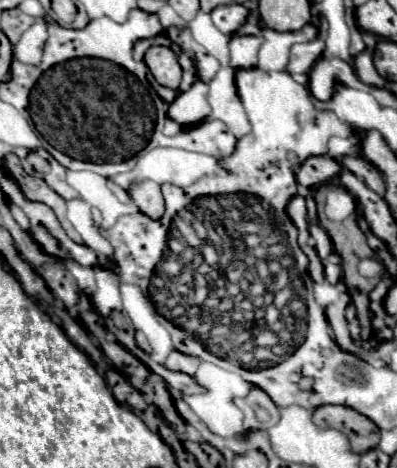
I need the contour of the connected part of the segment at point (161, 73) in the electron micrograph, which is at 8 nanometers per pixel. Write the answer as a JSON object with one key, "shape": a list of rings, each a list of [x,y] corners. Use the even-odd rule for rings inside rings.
{"shape":[[[153,45],[145,53],[145,63],[155,75],[155,79],[171,89],[177,89],[181,83],[181,67],[177,63],[177,55],[163,45]]]}

